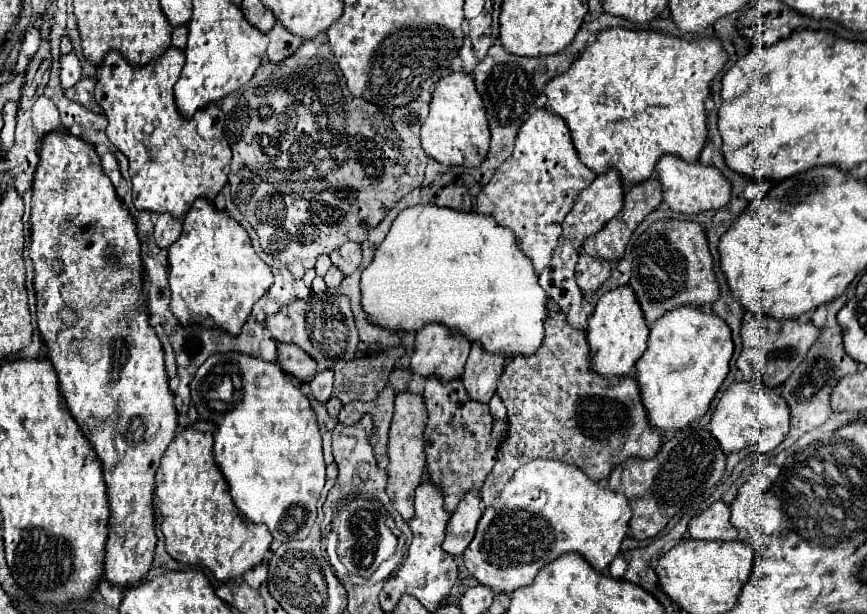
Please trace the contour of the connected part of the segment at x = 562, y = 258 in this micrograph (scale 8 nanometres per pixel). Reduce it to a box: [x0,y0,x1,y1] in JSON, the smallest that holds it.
[540,170,624,330]

